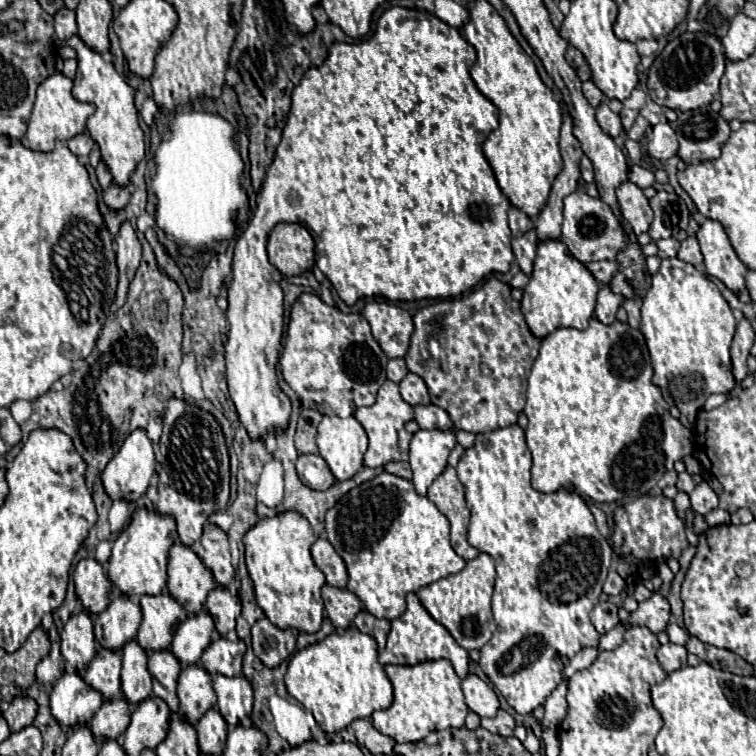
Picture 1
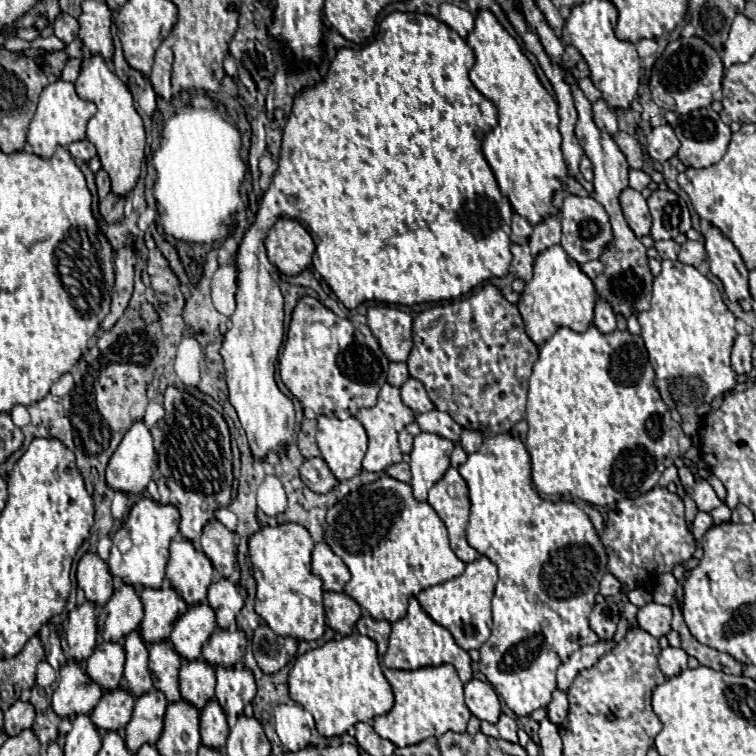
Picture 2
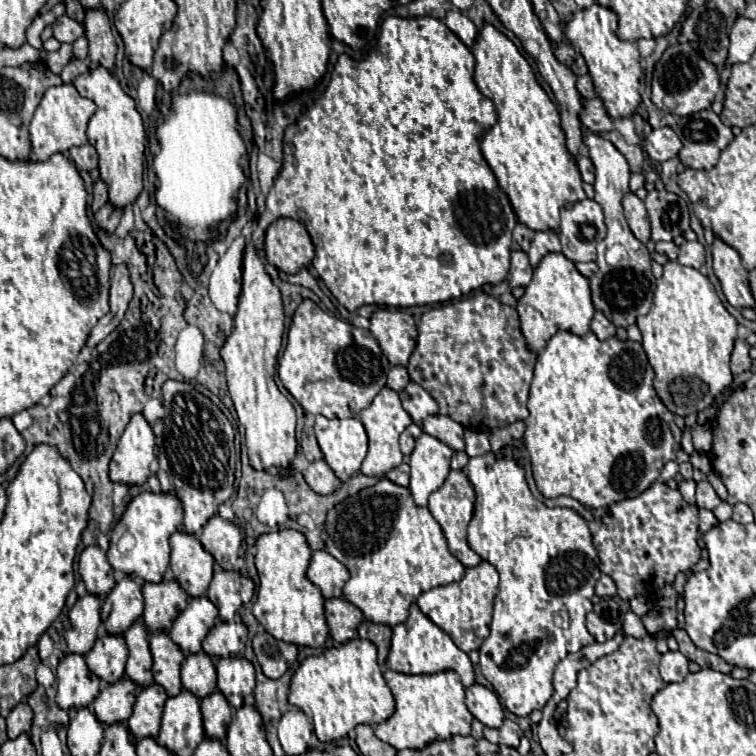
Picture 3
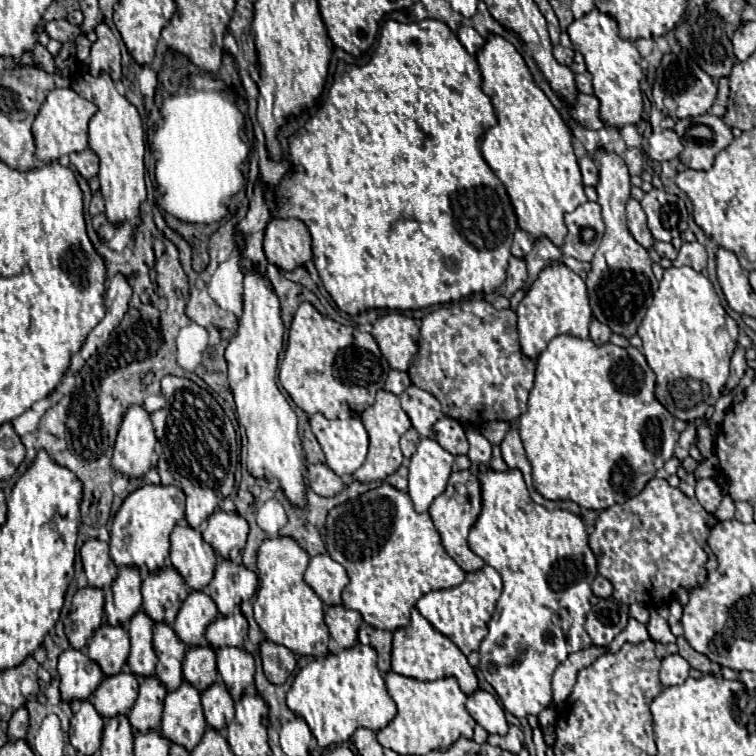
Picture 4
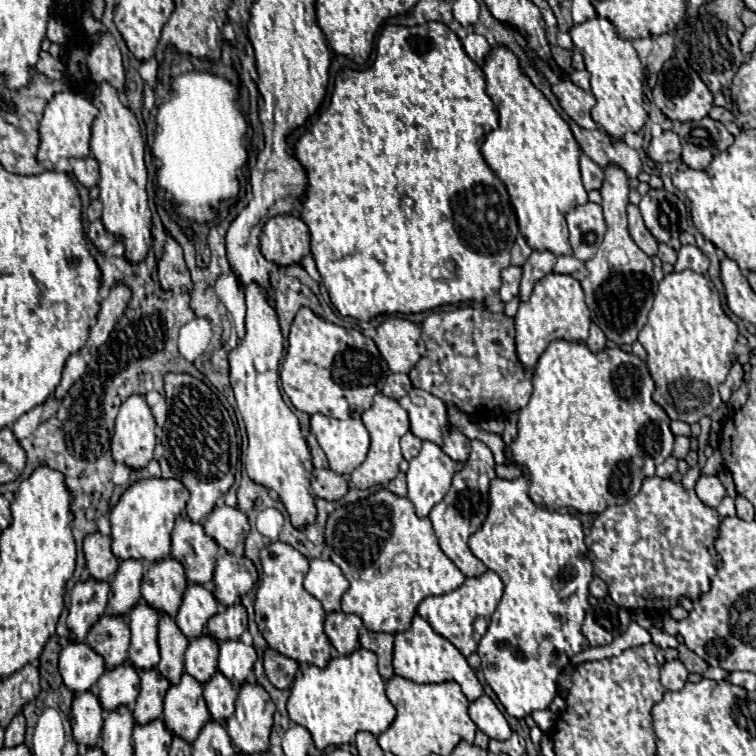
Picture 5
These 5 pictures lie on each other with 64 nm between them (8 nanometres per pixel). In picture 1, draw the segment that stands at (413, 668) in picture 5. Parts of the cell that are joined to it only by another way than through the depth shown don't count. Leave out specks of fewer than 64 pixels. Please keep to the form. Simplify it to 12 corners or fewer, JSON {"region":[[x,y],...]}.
{"region":[[414,592],[392,622],[380,664],[446,658],[468,676],[468,652]]}

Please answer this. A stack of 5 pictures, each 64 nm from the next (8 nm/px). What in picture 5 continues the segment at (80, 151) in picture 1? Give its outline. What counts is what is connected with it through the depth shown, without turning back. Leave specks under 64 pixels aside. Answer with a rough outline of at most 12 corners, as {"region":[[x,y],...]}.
{"region":[[92,156],[70,158],[74,176],[86,188],[100,180]]}

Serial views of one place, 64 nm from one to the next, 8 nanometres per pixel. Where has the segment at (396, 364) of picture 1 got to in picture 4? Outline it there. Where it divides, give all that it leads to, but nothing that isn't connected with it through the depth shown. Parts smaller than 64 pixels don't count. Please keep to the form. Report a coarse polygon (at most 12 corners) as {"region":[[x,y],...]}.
{"region":[[390,370],[384,390],[400,396],[410,386],[408,372]]}

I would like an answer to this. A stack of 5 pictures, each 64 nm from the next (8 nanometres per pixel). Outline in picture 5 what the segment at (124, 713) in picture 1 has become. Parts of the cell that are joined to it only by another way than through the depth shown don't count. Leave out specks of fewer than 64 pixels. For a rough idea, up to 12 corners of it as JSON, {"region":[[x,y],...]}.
{"region":[[132,664],[106,670],[96,696],[106,712],[136,702],[140,688]]}

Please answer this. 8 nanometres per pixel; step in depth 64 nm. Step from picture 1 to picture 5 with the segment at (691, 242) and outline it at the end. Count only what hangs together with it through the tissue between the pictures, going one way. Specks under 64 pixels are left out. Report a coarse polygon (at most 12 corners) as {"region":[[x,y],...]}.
{"region":[[682,246],[676,272],[706,274],[708,258],[698,246]]}

